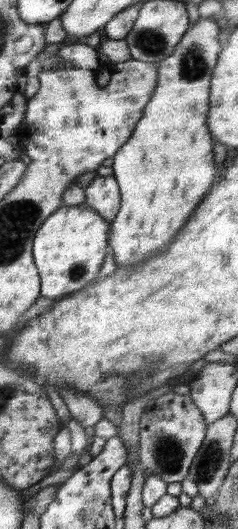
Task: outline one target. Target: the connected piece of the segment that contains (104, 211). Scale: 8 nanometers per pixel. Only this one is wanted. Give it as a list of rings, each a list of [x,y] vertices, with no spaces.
[[[95,176],[84,188],[84,205],[113,221],[121,207],[121,189],[115,176]]]

